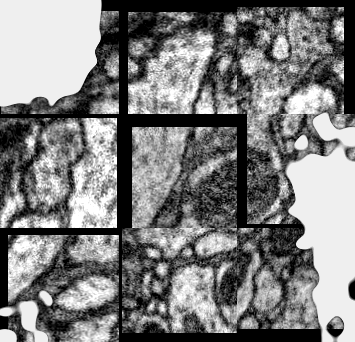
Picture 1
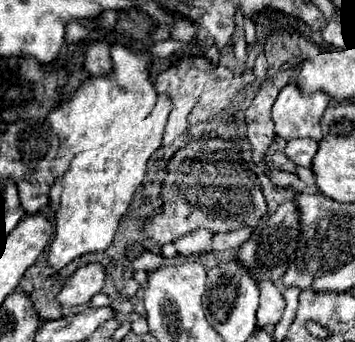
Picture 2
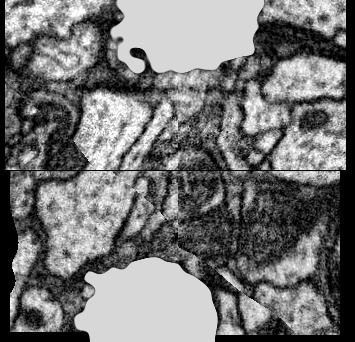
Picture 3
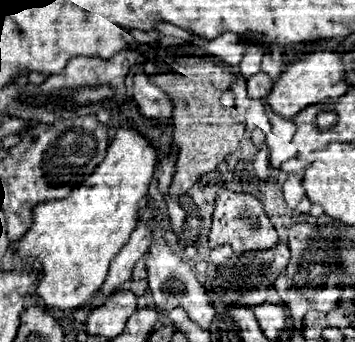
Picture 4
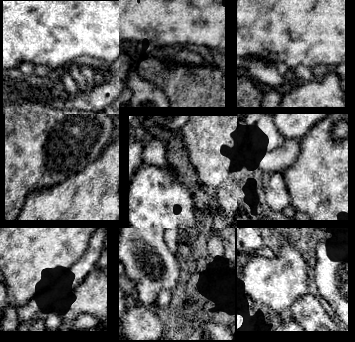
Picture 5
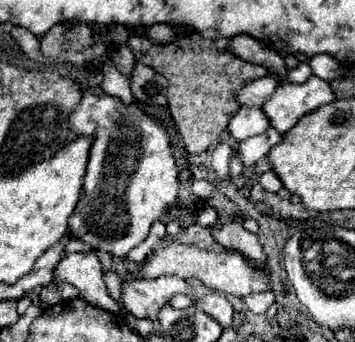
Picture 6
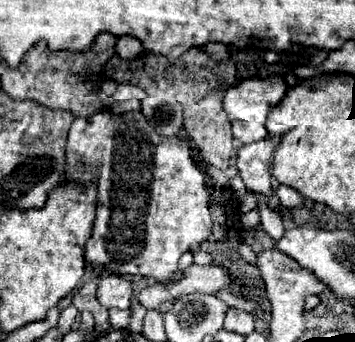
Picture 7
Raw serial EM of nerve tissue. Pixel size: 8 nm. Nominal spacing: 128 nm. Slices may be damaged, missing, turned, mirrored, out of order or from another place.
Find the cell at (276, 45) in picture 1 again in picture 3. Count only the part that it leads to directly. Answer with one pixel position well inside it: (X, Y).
(253, 68)

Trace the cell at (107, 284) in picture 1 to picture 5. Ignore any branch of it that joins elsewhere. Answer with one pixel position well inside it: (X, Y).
(94, 297)

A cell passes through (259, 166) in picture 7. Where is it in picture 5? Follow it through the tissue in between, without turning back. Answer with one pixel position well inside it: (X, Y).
(276, 162)

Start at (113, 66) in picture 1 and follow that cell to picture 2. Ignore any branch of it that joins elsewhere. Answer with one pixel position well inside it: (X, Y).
(98, 57)

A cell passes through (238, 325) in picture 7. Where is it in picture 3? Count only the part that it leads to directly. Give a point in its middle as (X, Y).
(255, 312)

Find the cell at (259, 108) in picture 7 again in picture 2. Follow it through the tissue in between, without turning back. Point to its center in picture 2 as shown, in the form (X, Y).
(343, 74)

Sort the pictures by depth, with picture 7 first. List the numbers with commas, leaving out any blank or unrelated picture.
7, 6, 5, 4, 3, 2, 1

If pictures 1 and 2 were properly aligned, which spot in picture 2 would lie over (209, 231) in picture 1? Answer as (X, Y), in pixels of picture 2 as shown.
(188, 232)

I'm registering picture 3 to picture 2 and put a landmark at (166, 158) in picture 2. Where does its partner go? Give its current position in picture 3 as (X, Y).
(146, 153)

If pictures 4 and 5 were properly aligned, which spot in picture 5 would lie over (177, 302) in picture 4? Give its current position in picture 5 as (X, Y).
(164, 301)

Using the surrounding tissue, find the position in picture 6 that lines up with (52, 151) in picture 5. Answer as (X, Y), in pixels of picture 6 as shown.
(19, 131)

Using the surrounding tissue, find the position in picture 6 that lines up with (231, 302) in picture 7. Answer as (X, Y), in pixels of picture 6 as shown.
(206, 289)

